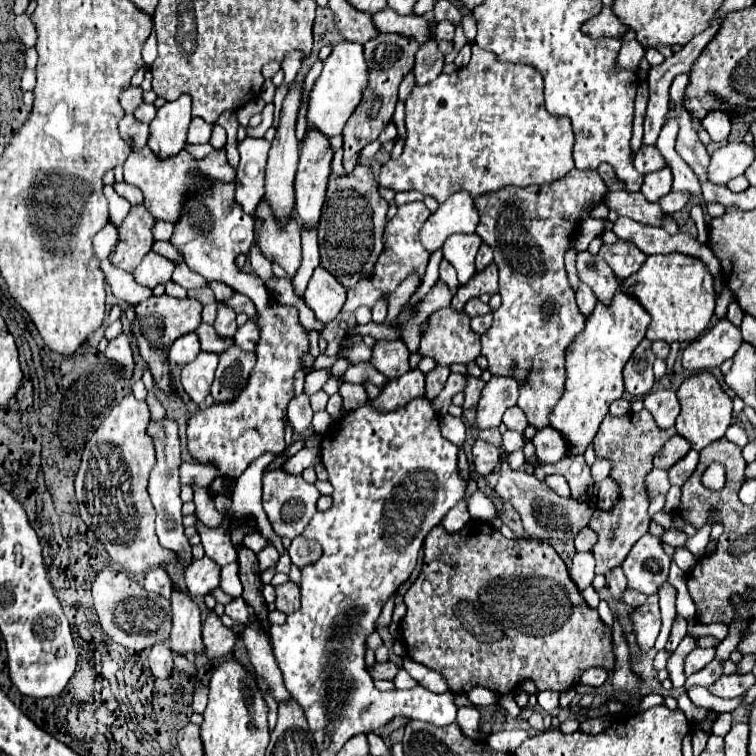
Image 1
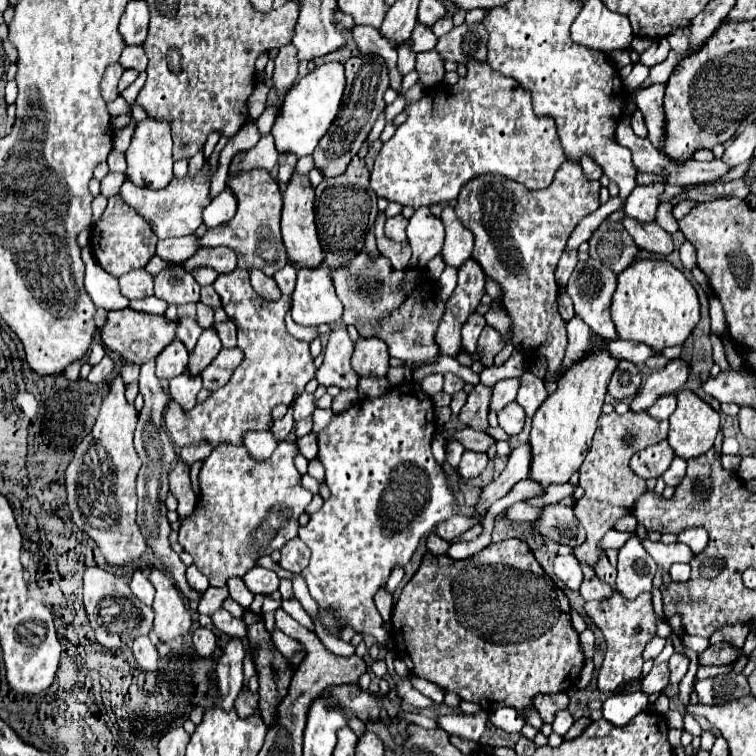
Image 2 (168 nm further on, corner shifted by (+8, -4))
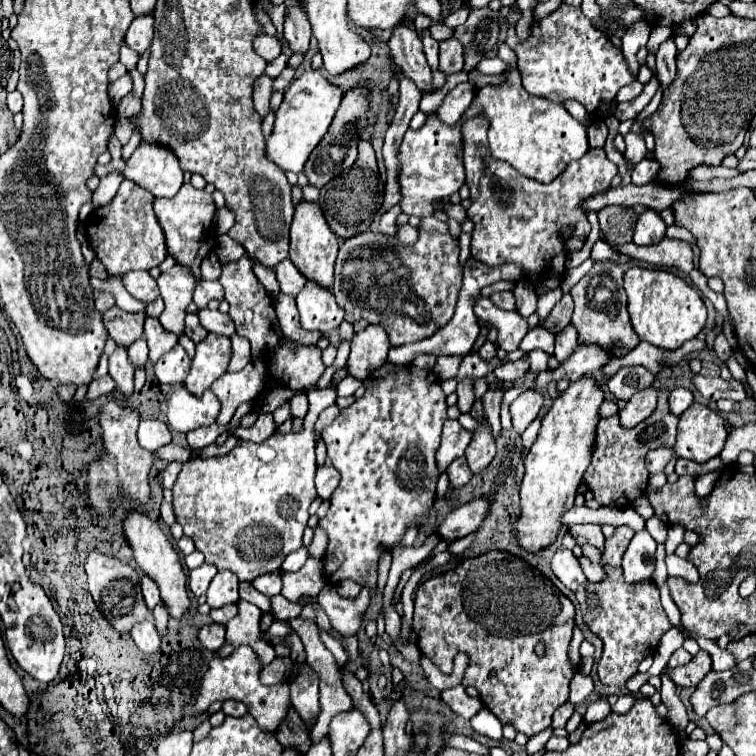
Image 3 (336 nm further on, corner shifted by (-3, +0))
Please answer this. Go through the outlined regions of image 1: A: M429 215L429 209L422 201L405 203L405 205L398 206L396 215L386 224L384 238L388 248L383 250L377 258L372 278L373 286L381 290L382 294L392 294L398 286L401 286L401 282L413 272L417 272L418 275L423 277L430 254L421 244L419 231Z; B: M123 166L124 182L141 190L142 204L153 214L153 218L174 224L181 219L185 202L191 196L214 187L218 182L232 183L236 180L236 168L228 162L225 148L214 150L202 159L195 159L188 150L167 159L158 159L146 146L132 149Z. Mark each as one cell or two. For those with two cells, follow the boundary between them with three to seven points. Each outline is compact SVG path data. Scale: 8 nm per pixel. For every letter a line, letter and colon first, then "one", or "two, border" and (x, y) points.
A: one
B: one

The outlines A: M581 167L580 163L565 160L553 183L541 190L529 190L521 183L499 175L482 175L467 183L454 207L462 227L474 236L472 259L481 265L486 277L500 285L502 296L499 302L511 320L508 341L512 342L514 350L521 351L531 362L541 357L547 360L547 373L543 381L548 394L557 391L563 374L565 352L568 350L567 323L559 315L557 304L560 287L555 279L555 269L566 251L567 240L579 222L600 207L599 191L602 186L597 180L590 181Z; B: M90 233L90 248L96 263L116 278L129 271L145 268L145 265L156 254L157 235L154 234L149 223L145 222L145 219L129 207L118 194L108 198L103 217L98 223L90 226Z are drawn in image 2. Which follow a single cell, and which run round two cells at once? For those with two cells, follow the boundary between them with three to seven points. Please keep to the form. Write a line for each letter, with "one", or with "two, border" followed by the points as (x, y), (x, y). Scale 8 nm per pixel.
A: one
B: one

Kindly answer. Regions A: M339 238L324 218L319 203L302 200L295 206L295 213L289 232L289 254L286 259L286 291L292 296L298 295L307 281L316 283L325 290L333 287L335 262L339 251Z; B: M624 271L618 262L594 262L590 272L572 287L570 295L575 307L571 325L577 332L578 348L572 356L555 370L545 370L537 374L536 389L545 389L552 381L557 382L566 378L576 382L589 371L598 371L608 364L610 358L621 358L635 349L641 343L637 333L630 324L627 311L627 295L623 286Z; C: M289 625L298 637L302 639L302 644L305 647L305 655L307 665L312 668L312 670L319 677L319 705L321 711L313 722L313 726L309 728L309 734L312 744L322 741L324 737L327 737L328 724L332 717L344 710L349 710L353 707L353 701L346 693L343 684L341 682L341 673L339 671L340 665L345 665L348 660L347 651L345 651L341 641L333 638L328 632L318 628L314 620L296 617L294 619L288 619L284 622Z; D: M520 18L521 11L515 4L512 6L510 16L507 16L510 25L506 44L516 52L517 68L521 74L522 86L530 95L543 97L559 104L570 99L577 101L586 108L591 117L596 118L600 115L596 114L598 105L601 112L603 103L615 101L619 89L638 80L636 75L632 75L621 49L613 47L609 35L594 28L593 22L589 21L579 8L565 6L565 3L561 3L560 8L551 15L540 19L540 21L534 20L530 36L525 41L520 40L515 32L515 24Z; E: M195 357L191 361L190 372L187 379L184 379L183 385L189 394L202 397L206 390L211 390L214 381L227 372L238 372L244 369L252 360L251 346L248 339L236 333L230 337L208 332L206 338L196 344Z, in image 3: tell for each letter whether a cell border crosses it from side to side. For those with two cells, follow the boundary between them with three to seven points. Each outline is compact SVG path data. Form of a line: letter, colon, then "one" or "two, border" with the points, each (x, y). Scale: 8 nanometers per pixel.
A: two, border (288, 257), (295, 268), (307, 280)
B: two, border (579, 346), (598, 345), (610, 357)
C: two, border (319, 628), (319, 638), (339, 665)
D: one
E: two, border (229, 337), (231, 354), (227, 366), (228, 371)

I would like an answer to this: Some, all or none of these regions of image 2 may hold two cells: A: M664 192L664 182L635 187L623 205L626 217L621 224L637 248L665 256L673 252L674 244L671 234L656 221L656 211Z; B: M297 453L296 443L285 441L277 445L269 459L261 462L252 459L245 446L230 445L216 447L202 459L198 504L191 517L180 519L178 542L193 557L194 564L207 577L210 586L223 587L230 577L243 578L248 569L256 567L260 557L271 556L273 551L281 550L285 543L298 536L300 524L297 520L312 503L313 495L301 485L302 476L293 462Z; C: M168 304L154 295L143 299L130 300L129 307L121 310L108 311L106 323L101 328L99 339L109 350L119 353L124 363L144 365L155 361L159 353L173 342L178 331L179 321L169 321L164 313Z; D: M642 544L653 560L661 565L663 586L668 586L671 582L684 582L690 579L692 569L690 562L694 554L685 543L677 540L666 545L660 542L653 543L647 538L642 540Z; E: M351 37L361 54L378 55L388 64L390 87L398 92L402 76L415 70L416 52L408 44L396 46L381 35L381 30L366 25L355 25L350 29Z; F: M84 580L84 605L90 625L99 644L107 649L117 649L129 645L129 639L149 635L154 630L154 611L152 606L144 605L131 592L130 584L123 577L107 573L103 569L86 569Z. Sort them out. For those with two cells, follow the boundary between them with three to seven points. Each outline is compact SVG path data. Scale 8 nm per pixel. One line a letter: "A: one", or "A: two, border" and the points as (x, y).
A: two, border (626, 217), (636, 218), (641, 222), (655, 220)
B: one
C: two, border (129, 308), (146, 312), (163, 314)
D: two, border (689, 564), (675, 563), (668, 570), (672, 581)
E: two, border (398, 46), (396, 69), (402, 75)
F: one

